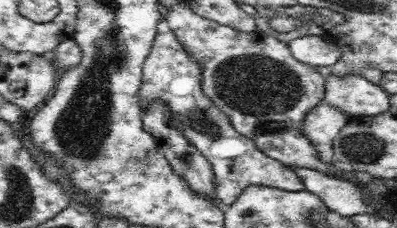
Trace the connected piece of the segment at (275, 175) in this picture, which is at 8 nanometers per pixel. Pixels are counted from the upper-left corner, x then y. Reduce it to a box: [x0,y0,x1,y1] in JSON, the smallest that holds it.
[138,18,304,208]

